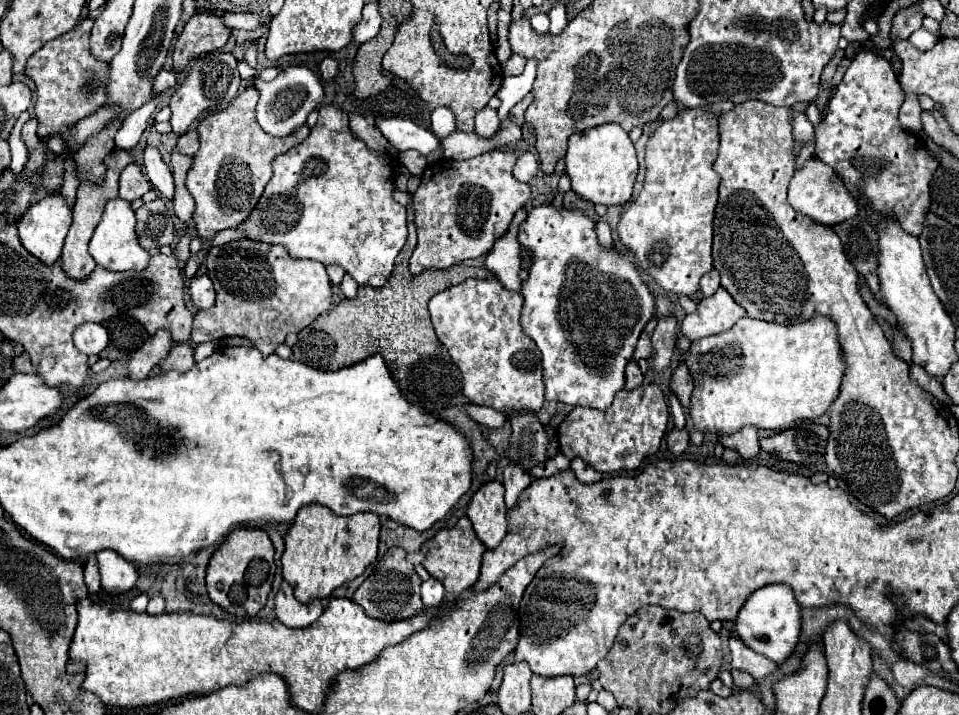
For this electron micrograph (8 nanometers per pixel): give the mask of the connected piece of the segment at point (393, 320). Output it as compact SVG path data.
M407 208L407 242L399 252L385 286L359 286L355 298L345 298L331 312L319 316L311 326L299 332L299 340L293 346L293 358L317 370L339 370L357 364L371 354L381 354L407 400L421 404L439 416L447 406L463 406L471 404L471 400L463 394L459 368L451 362L451 356L433 332L427 302L433 294L447 290L453 282L459 284L467 278L487 278L491 272L487 268L467 268L459 264L447 270L427 270L413 276L407 266L417 242L414 219L414 208Z

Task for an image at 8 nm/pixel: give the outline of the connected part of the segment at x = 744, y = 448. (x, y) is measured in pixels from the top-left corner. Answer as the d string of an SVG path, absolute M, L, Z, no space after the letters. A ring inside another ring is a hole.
M747 426L747 428L741 428L739 432L733 432L733 434L723 434L719 432L719 442L725 446L725 448L731 448L735 452L741 454L743 460L751 460L759 454L759 434L757 434L757 428L755 426Z

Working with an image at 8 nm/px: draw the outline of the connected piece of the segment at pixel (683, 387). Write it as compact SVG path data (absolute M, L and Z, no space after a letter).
M679 364L673 372L673 378L671 378L671 390L673 394L679 398L679 402L683 404L683 408L689 406L689 400L691 400L691 388L693 388L693 380L691 380L691 374L687 370L685 364Z

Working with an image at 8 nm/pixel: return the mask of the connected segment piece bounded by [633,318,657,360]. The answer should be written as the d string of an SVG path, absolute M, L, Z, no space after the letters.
M649 320L649 324L645 326L645 330L641 332L639 336L639 342L637 342L637 348L635 348L635 354L633 354L633 360L641 360L641 358L649 358L653 354L653 346L651 346L651 332L655 330L655 324L657 320Z

